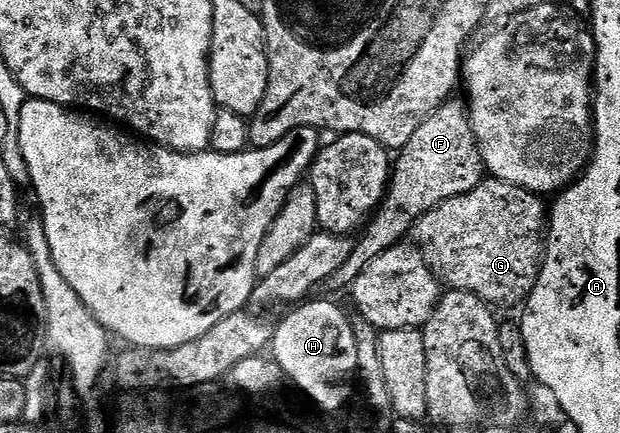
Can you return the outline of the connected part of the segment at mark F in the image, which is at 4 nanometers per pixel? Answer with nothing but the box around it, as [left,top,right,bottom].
[327,100,487,290]

